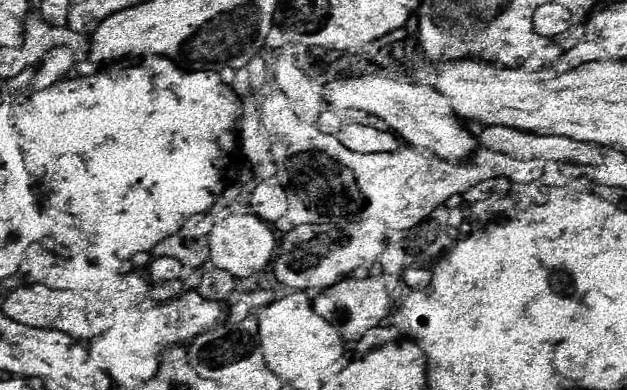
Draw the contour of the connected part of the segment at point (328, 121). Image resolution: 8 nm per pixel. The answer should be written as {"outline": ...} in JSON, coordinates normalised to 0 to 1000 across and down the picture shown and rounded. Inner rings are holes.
{"outline":[[[514,279],[504,300],[504,331],[510,331],[514,341],[539,341],[542,336],[542,315],[539,300],[526,285],[526,279]]]}

